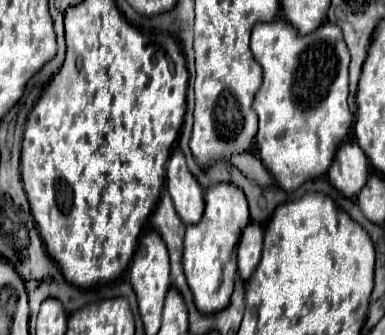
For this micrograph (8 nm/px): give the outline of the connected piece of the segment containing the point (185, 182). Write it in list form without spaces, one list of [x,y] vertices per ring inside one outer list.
[[[175,148],[167,164],[167,190],[173,198],[175,210],[185,224],[199,222],[205,210],[203,188],[185,164],[185,154]]]

